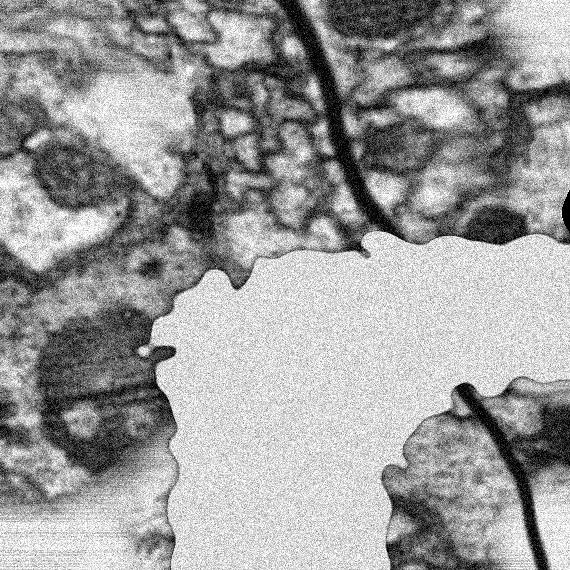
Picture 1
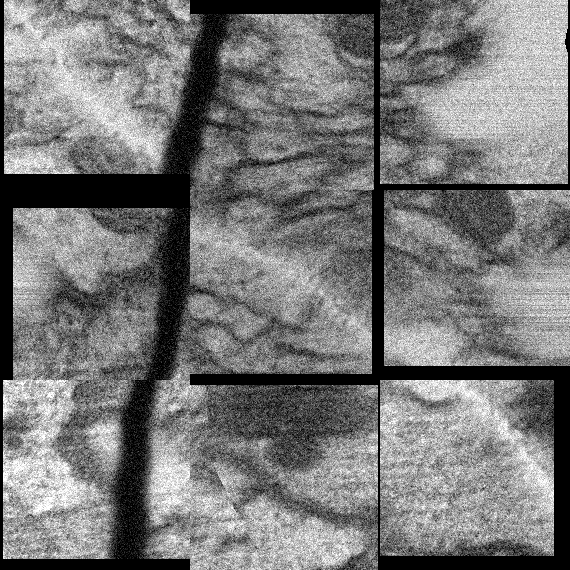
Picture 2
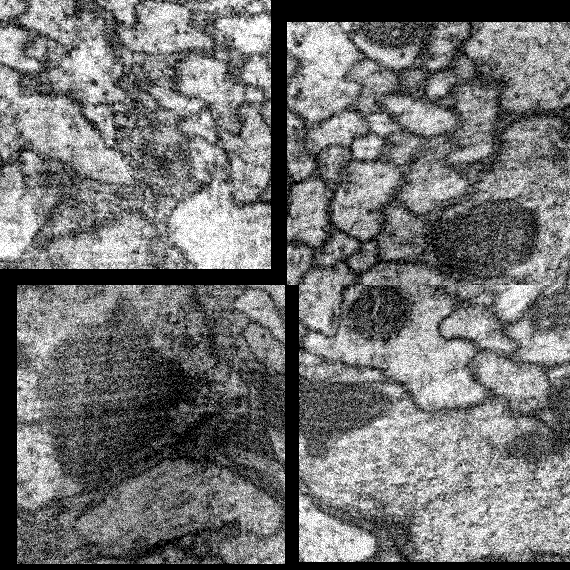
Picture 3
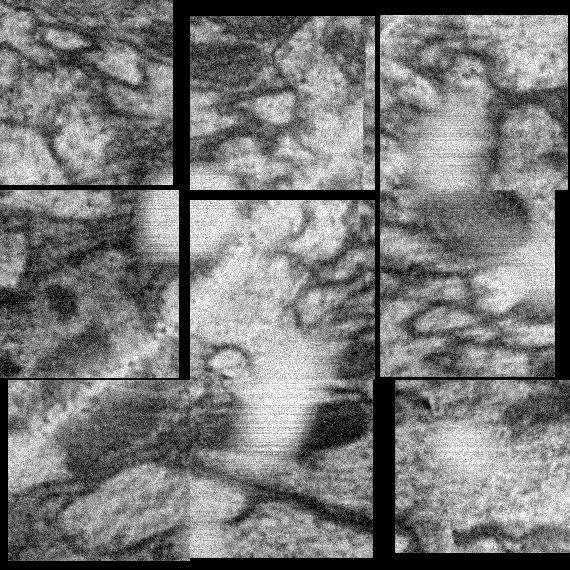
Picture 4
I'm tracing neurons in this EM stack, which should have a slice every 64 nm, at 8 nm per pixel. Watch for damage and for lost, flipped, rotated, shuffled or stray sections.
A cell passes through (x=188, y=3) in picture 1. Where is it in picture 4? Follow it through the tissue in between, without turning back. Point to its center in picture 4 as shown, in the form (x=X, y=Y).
(x=115, y=58)

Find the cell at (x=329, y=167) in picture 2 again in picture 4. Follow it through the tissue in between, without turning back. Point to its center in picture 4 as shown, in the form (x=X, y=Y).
(x=324, y=233)

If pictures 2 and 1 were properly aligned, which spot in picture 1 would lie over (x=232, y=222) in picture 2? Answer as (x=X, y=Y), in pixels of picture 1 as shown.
(x=313, y=237)

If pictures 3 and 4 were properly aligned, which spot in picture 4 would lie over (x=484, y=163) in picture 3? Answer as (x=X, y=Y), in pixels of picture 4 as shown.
(x=492, y=158)

